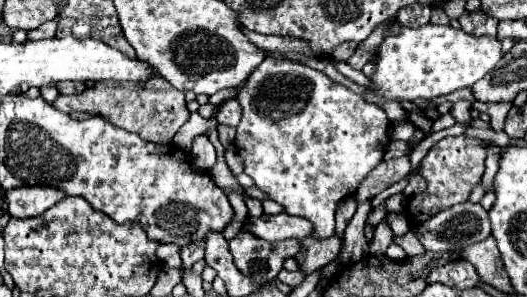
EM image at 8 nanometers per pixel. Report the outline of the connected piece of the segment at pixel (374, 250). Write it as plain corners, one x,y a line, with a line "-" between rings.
381,220
377,226
375,226
375,232
373,232
373,240
369,242
369,254
371,256
385,256
385,250
389,248
389,244
393,242
395,234
391,230
391,226
387,224
387,220

